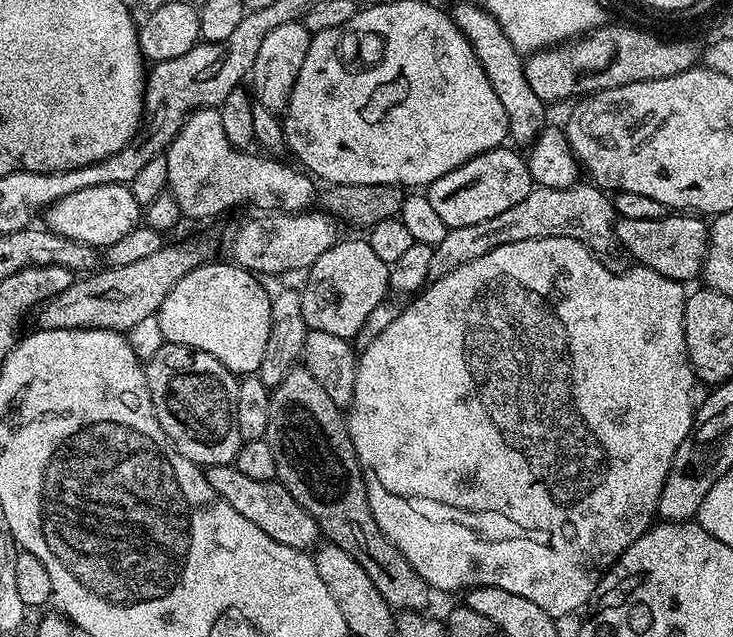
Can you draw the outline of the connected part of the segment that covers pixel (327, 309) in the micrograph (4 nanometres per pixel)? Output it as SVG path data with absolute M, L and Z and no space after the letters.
M341 239L334 246L330 246L330 250L326 250L326 254L322 254L322 258L318 258L318 262L314 262L306 272L308 281L305 282L304 288L302 287L300 292L302 318L306 322L306 326L313 332L334 334L338 338L351 341L362 330L362 322L366 322L366 318L370 318L370 310L374 310L374 306L385 303L387 296L384 295L389 295L390 292L388 287L389 267L390 265L386 262L382 262L382 258L378 258L378 254L374 254L374 250L370 250L367 239Z

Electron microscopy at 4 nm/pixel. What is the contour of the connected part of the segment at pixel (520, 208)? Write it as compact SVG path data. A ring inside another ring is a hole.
M578 182L573 188L562 190L533 187L522 202L487 222L449 228L446 238L432 249L430 277L437 280L450 274L450 270L458 270L458 266L466 266L466 262L474 262L474 258L482 258L482 254L490 254L490 250L498 250L498 246L510 246L510 242L526 242L534 238L574 238L574 242L582 242L582 246L591 250L606 270L627 272L630 257L618 242L617 219L609 193L591 182Z

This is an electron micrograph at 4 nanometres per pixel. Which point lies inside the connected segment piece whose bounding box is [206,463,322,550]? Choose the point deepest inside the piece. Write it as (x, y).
(271, 507)

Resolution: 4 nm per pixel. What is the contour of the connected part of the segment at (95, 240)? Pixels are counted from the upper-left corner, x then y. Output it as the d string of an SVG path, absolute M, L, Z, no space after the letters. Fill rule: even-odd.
M107 184L106 186L90 186L86 190L76 190L66 198L59 200L46 210L46 227L49 232L70 238L74 242L88 244L97 250L107 250L118 238L126 238L130 230L134 230L142 220L142 206L134 198L131 187L126 184Z

